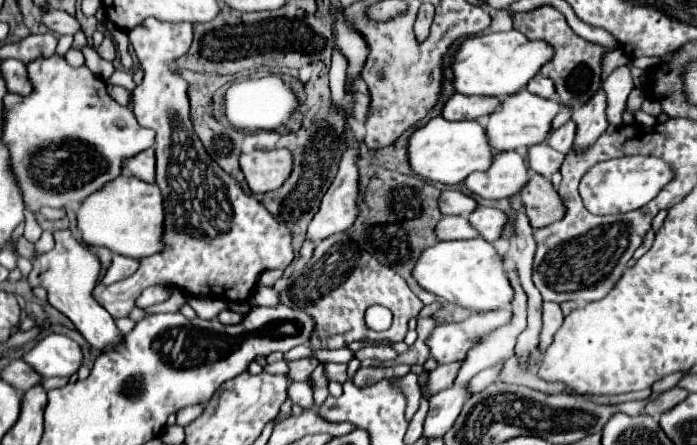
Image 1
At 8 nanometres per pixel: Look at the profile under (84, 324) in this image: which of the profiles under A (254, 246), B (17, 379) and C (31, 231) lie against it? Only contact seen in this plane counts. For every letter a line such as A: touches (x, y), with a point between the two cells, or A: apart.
A: touches (101, 304)
B: apart
C: touches (26, 239)

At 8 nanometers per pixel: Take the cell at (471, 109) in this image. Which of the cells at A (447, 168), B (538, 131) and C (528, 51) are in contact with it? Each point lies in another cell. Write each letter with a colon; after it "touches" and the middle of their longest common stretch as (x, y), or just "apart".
A: touches (461, 119)
B: touches (495, 111)
C: touches (478, 95)

